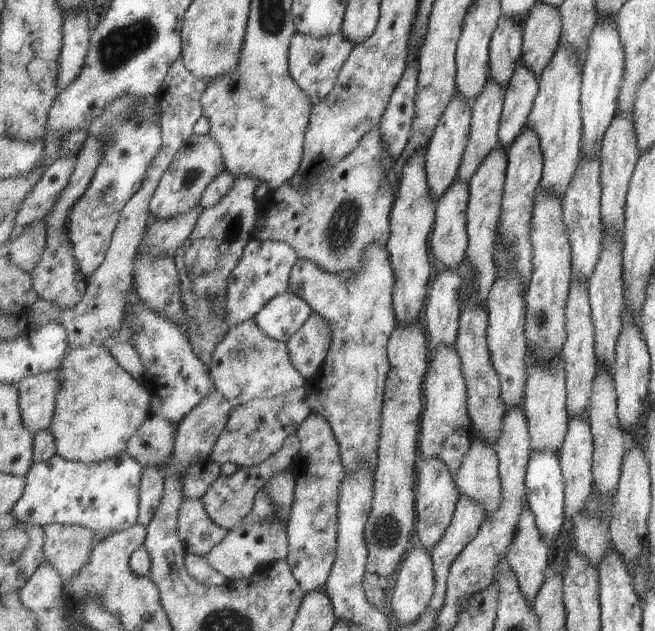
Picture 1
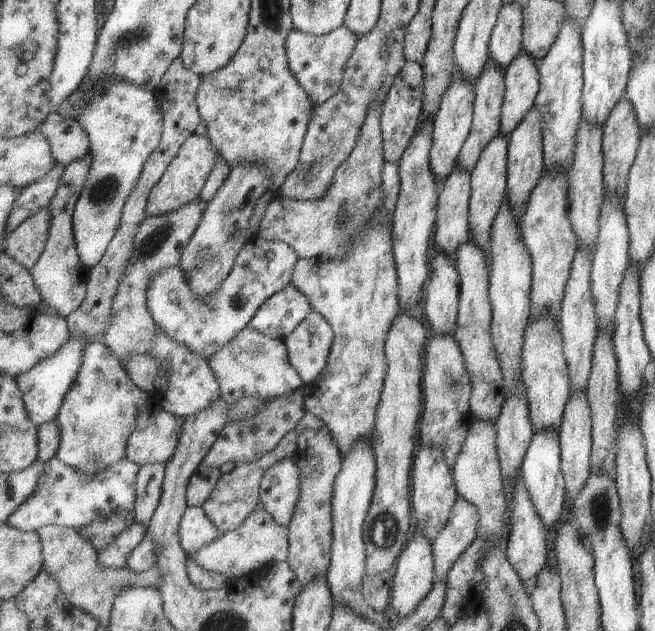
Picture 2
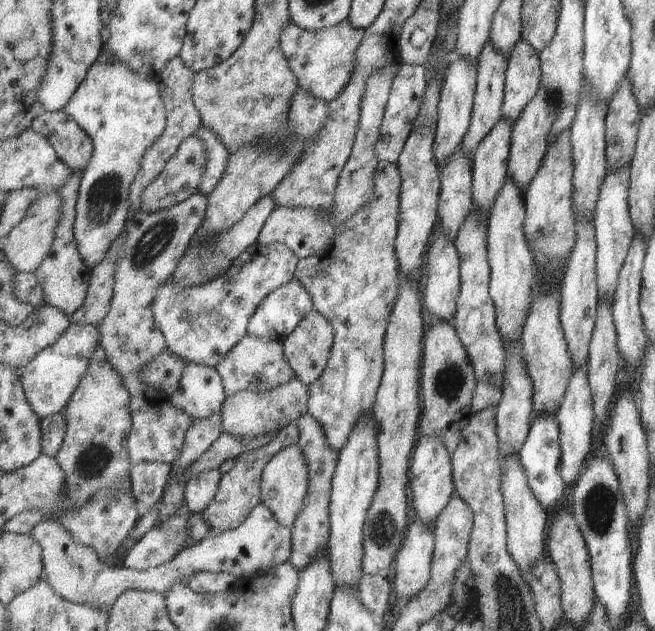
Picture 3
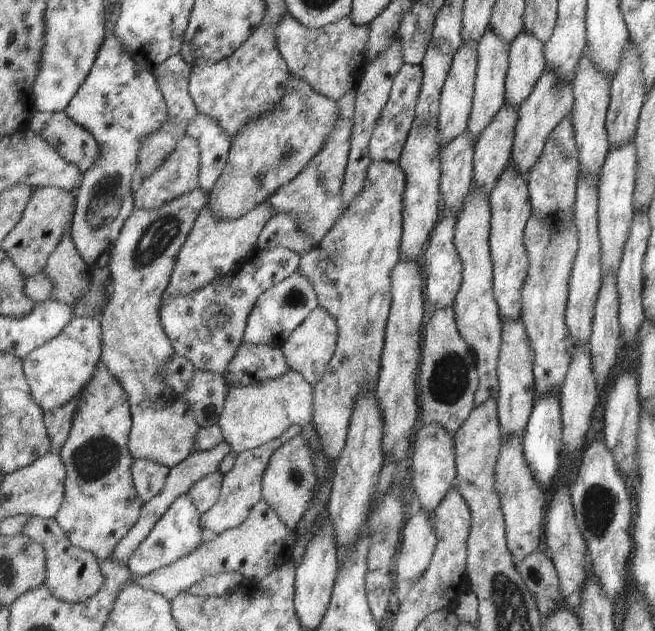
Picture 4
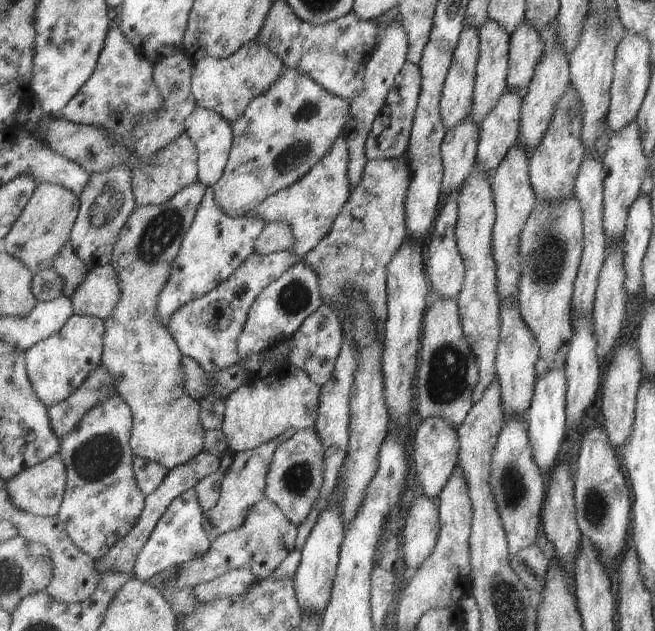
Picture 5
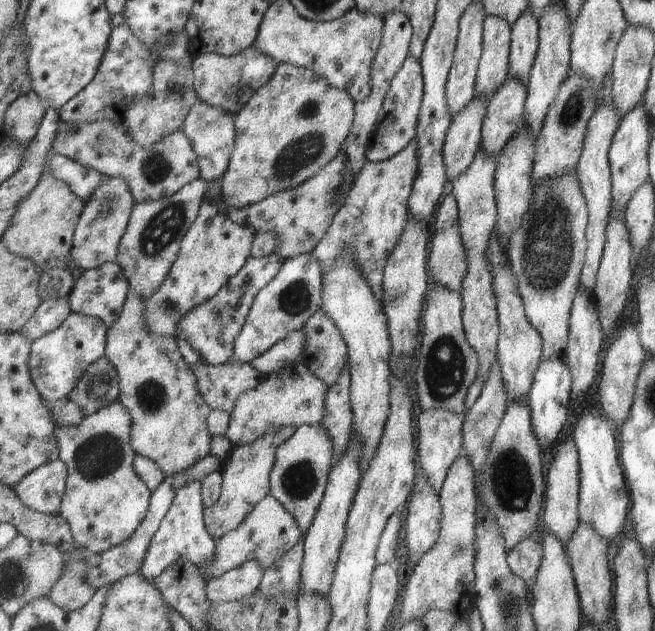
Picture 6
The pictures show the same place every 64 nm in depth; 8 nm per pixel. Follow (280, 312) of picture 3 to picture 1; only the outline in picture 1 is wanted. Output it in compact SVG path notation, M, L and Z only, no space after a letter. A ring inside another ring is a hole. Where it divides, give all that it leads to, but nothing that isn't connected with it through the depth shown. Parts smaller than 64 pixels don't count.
M289 290L270 300L253 319L266 335L287 344L306 325L313 313L314 310L306 299Z

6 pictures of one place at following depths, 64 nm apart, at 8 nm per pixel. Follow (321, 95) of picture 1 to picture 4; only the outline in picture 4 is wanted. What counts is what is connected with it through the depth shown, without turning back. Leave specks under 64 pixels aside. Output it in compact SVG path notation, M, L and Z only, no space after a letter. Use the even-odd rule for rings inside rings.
M288 12L278 26L278 49L293 76L308 82L319 94L338 101L361 82L366 68L364 54L369 37L370 25L355 24L351 17L312 29Z

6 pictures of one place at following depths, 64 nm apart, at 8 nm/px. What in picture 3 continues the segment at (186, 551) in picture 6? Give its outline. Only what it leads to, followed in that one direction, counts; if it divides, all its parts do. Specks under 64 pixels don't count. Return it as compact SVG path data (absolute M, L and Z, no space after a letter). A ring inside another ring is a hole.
M186 504L169 521L151 529L125 554L124 565L145 572L175 558L179 551L189 546L186 542L190 533L188 520L191 513Z

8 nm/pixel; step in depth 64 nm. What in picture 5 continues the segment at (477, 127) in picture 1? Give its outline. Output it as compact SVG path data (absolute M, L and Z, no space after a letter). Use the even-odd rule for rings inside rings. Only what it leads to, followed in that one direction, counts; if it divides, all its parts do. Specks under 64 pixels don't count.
M489 19L479 30L480 59L476 70L476 87L474 90L474 105L470 118L479 126L489 118L490 114L500 103L500 99L509 90L507 77L510 70L510 42L511 35L497 22Z

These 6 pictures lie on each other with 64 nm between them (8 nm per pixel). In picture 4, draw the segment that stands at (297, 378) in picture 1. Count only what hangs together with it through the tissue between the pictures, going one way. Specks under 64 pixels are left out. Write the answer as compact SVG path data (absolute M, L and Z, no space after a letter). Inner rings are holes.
M245 341L240 346L235 358L231 360L231 364L227 367L224 377L226 378L227 386L229 386L229 388L248 387L265 384L271 379L280 379L290 370L291 368L288 365L286 356L280 345L256 345Z

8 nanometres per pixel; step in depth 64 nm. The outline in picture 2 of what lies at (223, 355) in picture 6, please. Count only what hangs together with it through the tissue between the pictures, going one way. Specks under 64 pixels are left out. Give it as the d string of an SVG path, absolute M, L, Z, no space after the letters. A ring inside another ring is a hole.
M255 236L246 242L243 250L239 253L234 269L231 270L226 281L223 282L222 288L211 297L199 299L190 289L180 266L170 266L155 273L150 280L147 291L148 307L161 330L208 360L213 353L216 353L219 349L222 349L222 346L228 345L228 342L237 337L271 297L292 284L292 274L298 260L297 252L286 242L266 241L259 236Z

